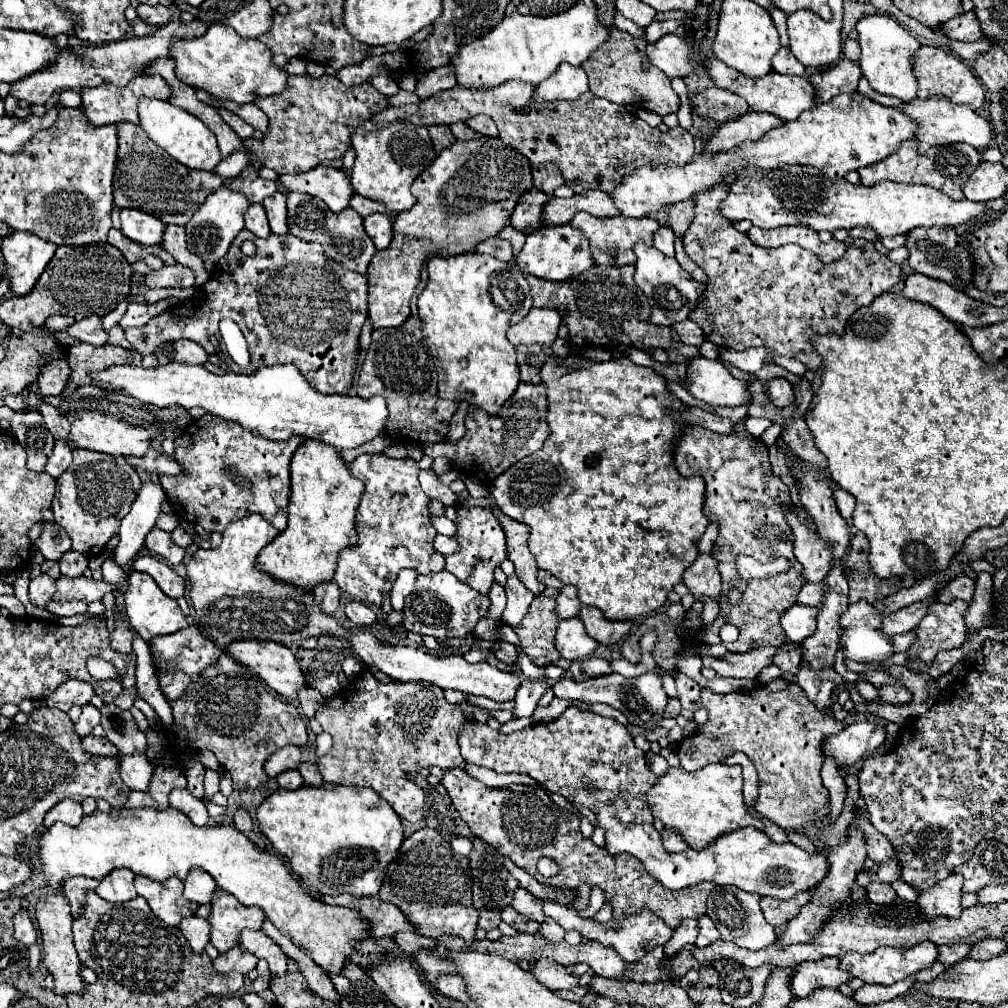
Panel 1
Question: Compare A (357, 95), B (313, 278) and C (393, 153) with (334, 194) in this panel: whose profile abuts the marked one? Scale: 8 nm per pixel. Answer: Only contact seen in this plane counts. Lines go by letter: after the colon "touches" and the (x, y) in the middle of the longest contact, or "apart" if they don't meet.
A: touches (301, 172)
B: apart
C: touches (350, 182)

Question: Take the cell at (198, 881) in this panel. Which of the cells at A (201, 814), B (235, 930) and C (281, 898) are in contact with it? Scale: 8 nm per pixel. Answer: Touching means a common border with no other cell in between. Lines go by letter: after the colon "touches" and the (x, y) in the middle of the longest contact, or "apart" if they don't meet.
A: apart
B: touches (212, 895)
C: touches (204, 871)

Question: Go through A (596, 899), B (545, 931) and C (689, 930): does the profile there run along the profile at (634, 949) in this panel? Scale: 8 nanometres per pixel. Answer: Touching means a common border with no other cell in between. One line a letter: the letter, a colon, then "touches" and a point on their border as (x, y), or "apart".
A: touches (584, 917)
B: touches (556, 922)
C: touches (670, 938)

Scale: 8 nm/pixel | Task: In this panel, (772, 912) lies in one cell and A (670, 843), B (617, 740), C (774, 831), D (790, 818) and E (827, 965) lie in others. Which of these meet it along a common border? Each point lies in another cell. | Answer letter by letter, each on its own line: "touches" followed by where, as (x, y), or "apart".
A: apart
B: touches (786, 898)
C: apart
D: apart
E: apart

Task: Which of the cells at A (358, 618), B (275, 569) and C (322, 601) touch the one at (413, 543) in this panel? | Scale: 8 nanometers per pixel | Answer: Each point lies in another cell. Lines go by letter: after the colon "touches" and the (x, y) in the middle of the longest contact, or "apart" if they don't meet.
A: touches (360, 601)
B: touches (354, 518)
C: touches (338, 587)

